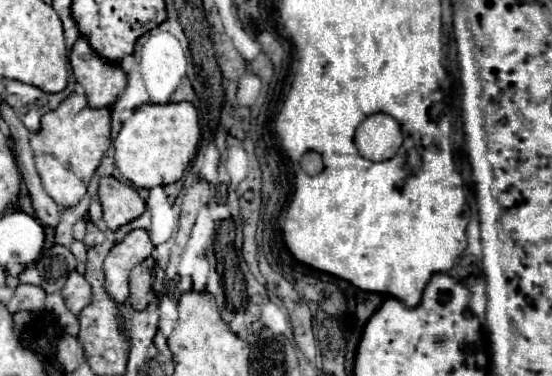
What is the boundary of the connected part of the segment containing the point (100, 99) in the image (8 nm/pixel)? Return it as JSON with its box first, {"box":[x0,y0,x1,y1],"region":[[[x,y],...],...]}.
{"box":[69,35,127,107],"region":[[[81,35],[69,55],[77,83],[85,89],[91,107],[113,105],[117,95],[127,85],[127,75],[119,63],[103,61],[97,51],[89,45],[87,37]]]}

